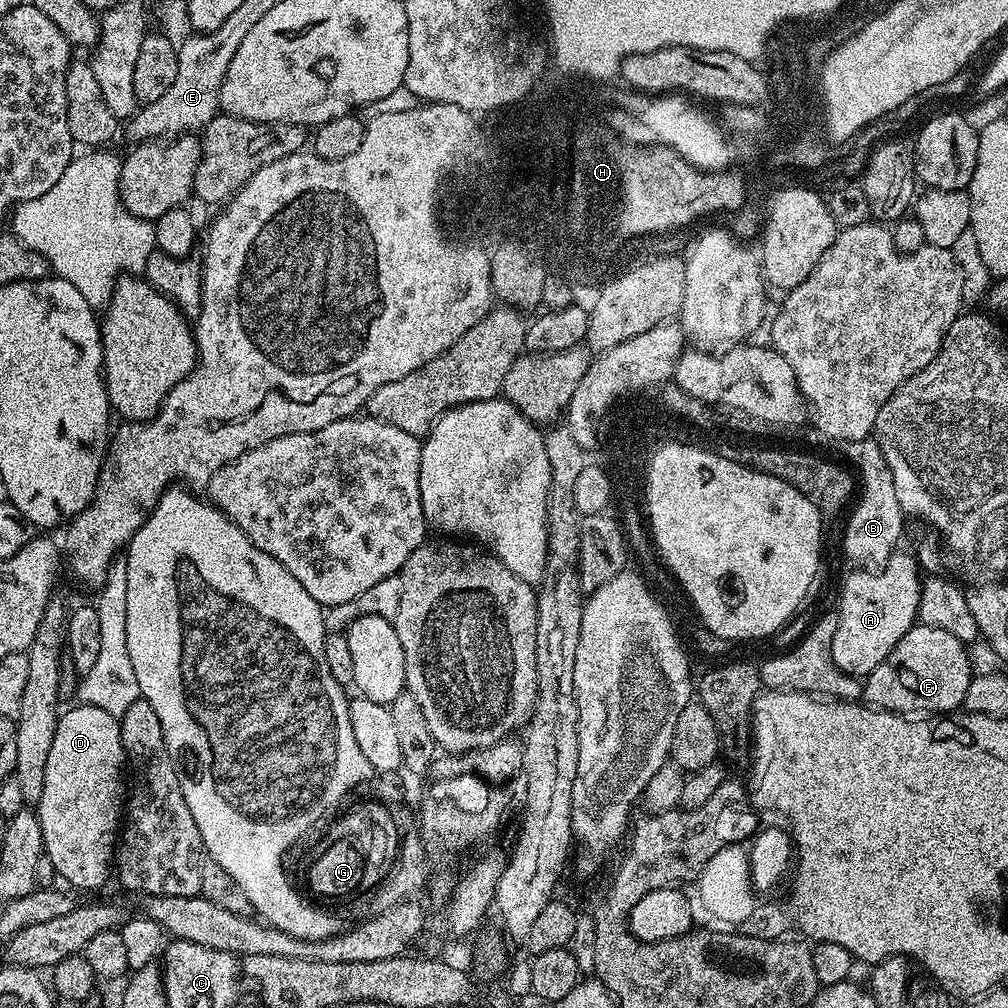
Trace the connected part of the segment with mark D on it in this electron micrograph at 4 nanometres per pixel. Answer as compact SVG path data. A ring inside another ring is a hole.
M77 703L75 707L57 719L54 743L46 761L46 783L42 785L38 815L44 854L53 862L57 877L76 888L100 888L108 876L110 880L118 833L122 828L122 809L126 804L126 757L117 717L106 714L106 710L98 710L98 706Z

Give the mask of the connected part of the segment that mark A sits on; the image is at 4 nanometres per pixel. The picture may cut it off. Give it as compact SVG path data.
M897 550L879 570L852 570L844 580L844 589L840 592L838 607L838 630L834 630L834 666L848 676L866 678L898 646L902 634L906 634L917 623L920 615L920 585L922 569L915 557L908 556L903 550Z

